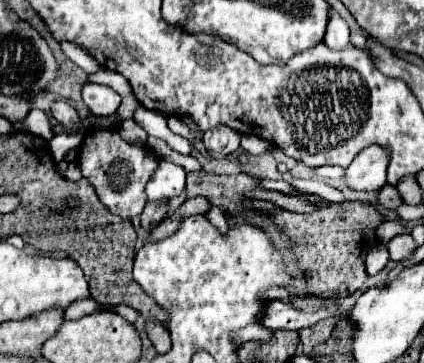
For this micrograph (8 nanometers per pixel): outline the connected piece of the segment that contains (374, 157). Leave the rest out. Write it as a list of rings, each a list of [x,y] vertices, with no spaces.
[[[368,146],[356,160],[346,168],[346,184],[352,190],[380,190],[386,184],[386,168],[388,168],[388,148]]]

